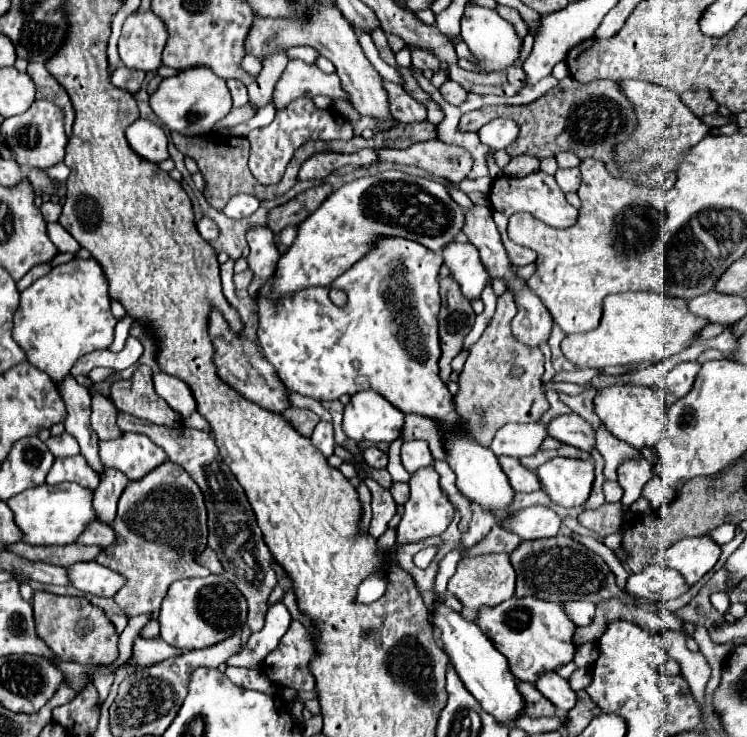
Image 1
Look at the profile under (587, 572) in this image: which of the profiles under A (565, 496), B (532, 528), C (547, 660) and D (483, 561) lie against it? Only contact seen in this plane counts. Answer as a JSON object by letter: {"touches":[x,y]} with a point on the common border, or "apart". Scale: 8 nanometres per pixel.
{"A":"apart","B":{"touches":[541,538]},"C":{"touches":[538,598]},"D":{"touches":[515,577]}}

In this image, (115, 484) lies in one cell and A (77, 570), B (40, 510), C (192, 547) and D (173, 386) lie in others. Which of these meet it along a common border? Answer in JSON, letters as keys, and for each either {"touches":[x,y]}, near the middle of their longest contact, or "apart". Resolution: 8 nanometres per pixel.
{"A":"apart","B":{"touches":[93,506]},"C":{"touches":[118,501]},"D":"apart"}

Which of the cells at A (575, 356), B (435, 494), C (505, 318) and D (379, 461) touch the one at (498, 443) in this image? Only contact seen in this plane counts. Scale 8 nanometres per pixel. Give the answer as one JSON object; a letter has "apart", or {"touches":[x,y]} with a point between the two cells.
{"A":"apart","B":"apart","C":{"touches":[511,422]},"D":"apart"}

